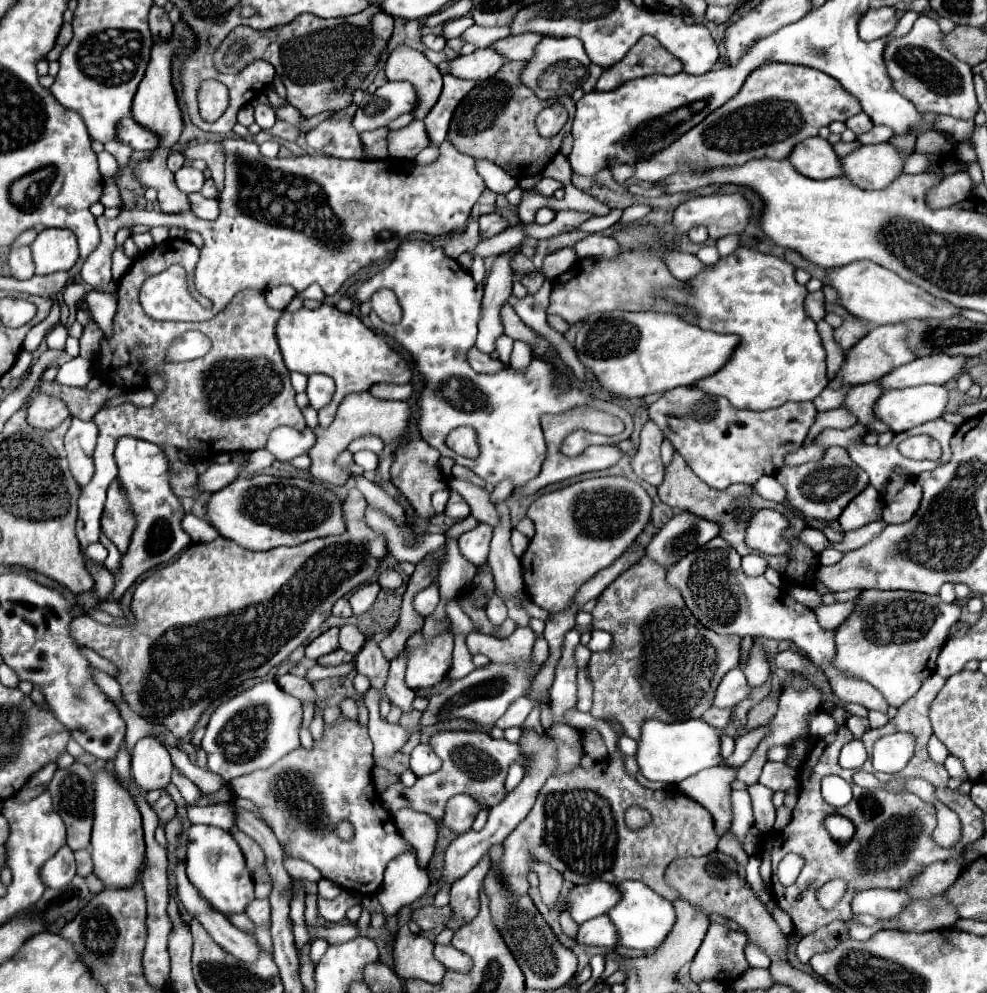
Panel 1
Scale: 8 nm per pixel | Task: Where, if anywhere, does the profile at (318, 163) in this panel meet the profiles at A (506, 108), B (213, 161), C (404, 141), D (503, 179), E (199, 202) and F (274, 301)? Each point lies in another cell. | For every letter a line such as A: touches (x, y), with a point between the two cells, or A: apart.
A: touches (458, 150)
B: touches (224, 165)
C: touches (399, 158)
D: touches (478, 174)
E: touches (208, 219)
F: touches (281, 285)

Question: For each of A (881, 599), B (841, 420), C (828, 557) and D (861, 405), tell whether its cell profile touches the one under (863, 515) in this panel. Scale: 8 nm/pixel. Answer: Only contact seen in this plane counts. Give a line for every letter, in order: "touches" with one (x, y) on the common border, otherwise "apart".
A: apart
B: apart
C: apart
D: apart

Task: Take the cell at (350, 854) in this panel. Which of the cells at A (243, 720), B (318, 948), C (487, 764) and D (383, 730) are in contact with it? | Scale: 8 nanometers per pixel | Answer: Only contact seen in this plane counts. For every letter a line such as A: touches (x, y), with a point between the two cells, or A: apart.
A: touches (264, 768)
B: apart
C: touches (382, 806)
D: touches (371, 742)

